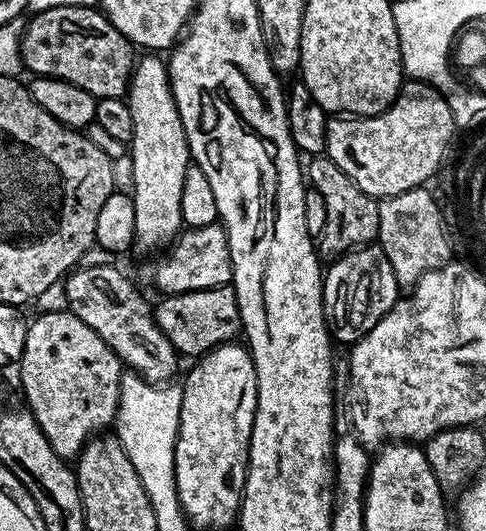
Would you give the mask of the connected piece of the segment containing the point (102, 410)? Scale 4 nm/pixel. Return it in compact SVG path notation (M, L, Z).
M68 309L61 310L46 311L34 320L29 320L20 368L22 367L22 387L26 390L25 406L40 425L44 437L48 437L48 445L52 445L54 452L61 459L74 461L90 439L105 432L105 427L115 422L124 364L100 336L92 333L92 329L80 321L80 317Z

